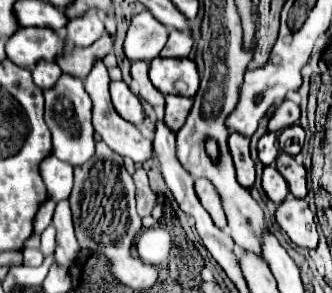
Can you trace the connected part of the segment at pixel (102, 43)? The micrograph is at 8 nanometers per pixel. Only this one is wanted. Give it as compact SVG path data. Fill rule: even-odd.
M104 33L104 37L100 37L100 41L96 41L96 45L90 45L88 49L76 49L72 45L68 45L68 49L72 49L72 57L64 57L64 61L58 61L58 65L64 69L66 75L72 75L80 81L86 81L86 77L92 71L92 65L96 65L96 61L103 59L107 68L117 65L116 56L110 53L112 39L106 33Z

